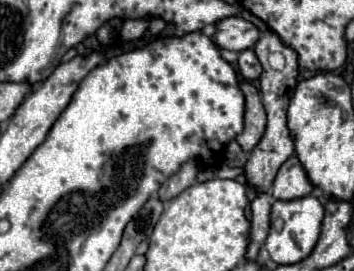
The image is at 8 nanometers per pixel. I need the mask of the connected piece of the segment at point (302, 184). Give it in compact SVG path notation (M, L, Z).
M291 156L277 172L277 178L273 182L271 194L277 200L297 200L303 196L309 196L313 190L305 170L301 168L297 156Z

